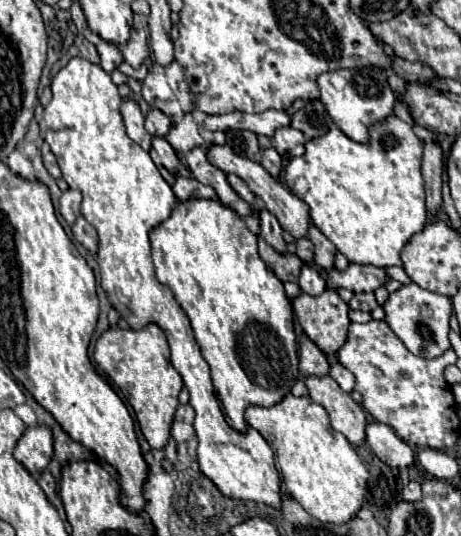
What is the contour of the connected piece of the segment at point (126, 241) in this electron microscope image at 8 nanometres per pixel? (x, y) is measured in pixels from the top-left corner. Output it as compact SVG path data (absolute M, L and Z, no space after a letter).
M75 57L55 75L51 91L53 97L43 115L47 123L45 141L57 157L67 185L83 193L81 213L99 233L97 263L101 269L101 287L131 329L143 329L155 323L167 335L171 365L189 389L189 405L195 409L193 427L199 439L199 469L225 497L281 509L283 491L273 463L273 449L255 429L249 427L247 433L239 433L227 425L213 391L209 365L193 339L191 323L173 299L169 287L161 285L155 277L149 231L169 219L175 195L157 171L149 153L145 153L135 141L129 141L117 85L99 65Z

